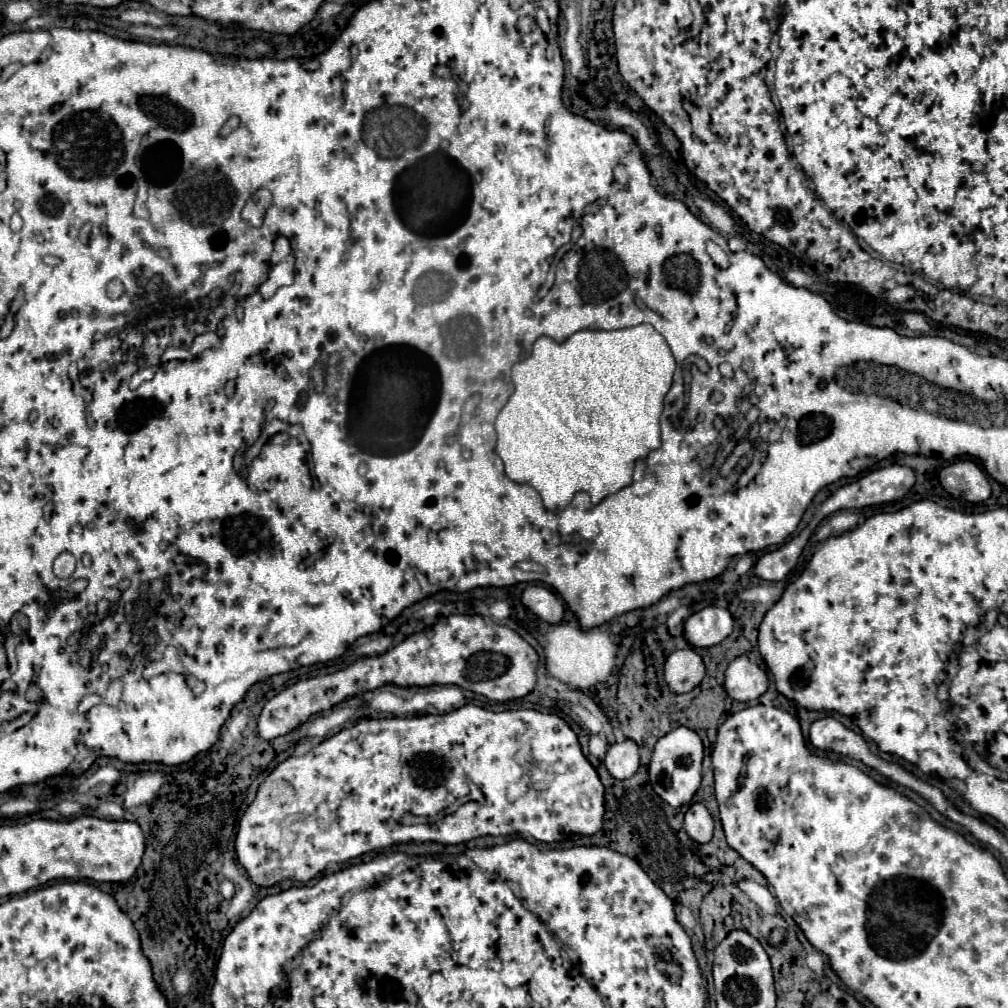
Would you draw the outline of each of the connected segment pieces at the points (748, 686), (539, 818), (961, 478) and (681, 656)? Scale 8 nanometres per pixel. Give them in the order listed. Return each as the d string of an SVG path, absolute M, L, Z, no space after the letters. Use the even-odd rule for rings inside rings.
M740 655L726 669L724 689L734 701L754 701L768 689L768 675L746 655Z
M462 705L450 713L440 715L420 715L420 717L386 717L386 719L360 719L356 725L338 731L336 735L324 739L320 745L312 747L304 757L288 757L286 761L278 763L274 771L264 779L258 787L254 801L244 811L238 833L234 841L236 857L240 865L246 869L250 881L256 887L272 887L280 881L310 881L314 879L328 863L346 863L354 857L364 853L386 849L396 843L424 843L424 841L438 841L442 845L456 845L464 843L482 835L530 835L542 843L562 841L568 835L594 835L602 829L604 821L604 785L584 757L580 749L578 735L570 729L570 725L550 712L536 711L536 709L506 710L502 712L488 711L478 705ZM404 815L414 815L412 825L404 825Z
M954 461L940 471L940 485L956 499L980 503L990 497L990 483L974 461Z
M688 647L670 653L664 665L664 675L666 675L666 683L674 693L688 693L696 685L700 685L700 681L706 675L706 667L702 657Z

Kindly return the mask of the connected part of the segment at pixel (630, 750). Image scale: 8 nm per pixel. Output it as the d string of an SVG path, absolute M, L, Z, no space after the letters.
M624 739L622 743L610 745L606 759L604 759L604 765L614 779L632 777L640 765L640 753L638 753L636 741Z

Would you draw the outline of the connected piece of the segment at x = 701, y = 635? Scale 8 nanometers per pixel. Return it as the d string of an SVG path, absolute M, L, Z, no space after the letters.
M704 607L684 623L684 637L692 647L712 647L732 633L732 615L722 607Z

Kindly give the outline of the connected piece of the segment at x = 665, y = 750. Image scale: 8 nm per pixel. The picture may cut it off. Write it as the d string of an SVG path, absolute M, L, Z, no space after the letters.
M676 727L662 739L658 739L650 761L650 783L654 791L672 807L688 805L702 781L702 757L704 745L698 733L688 727Z

